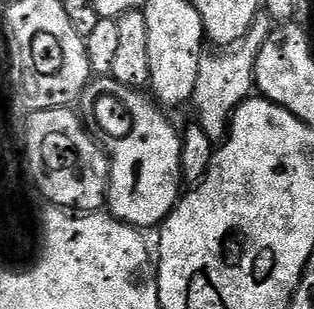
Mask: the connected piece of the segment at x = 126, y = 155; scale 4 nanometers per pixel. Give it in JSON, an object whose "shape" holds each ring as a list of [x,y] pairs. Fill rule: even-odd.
{"shape":[[[98,78],[89,85],[89,95],[115,95],[126,101],[131,114],[131,132],[113,141],[108,148],[110,162],[110,186],[108,189],[108,212],[116,220],[123,220],[133,228],[147,230],[161,225],[178,205],[180,199],[181,146],[179,129],[169,120],[167,113],[149,95],[132,90],[113,78]]]}

